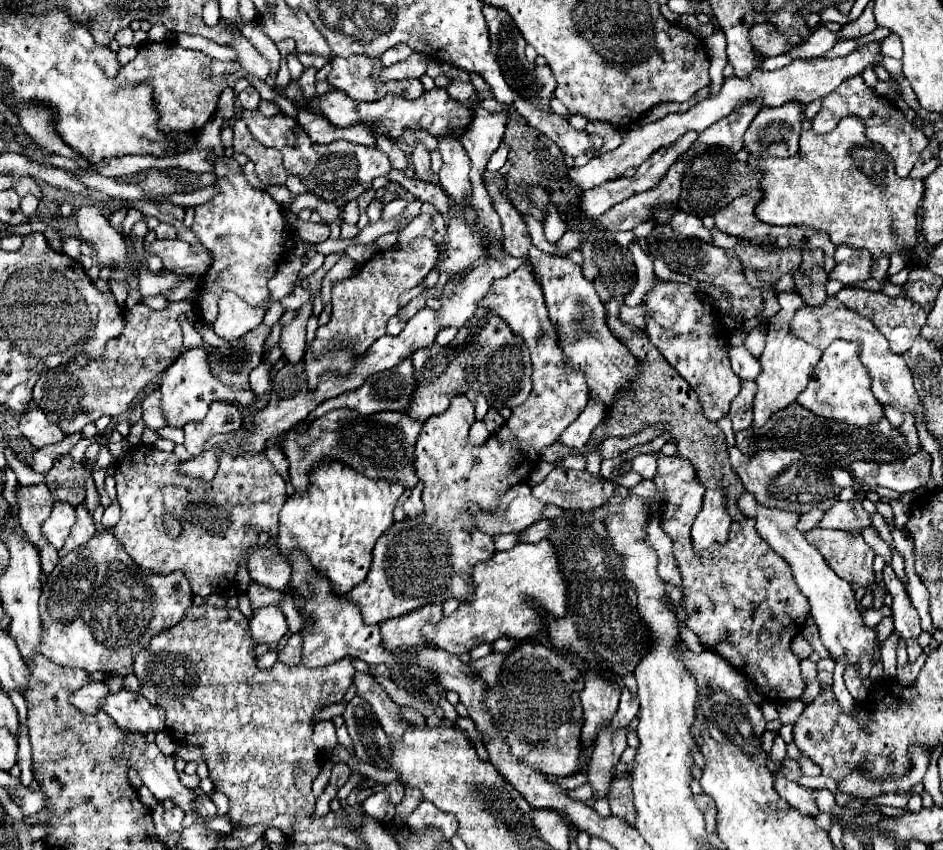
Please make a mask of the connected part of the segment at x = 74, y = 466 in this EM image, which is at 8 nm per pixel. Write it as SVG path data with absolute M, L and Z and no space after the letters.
M59 456L45 474L45 484L55 500L77 506L85 500L83 472L85 466L81 462L75 462L71 456Z

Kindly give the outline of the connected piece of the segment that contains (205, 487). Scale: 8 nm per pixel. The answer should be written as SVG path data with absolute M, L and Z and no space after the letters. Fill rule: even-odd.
M137 446L127 450L119 460L115 480L117 500L121 504L121 520L113 528L117 542L135 564L145 570L155 574L181 570L187 576L193 594L205 598L209 594L225 592L235 580L241 552L255 552L259 548L257 536L261 532L269 534L265 546L277 548L275 538L279 512L285 504L285 480L275 472L263 452L221 456L217 476L213 482L205 484L203 480L181 476L173 454L153 450L151 446ZM163 514L173 514L182 520L182 532L177 538L166 532Z

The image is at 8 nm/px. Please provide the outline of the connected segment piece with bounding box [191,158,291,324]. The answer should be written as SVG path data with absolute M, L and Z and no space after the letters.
M219 158L215 162L215 170L213 172L217 172L217 186L221 188L221 194L217 194L213 200L209 200L203 206L197 206L195 208L195 220L191 224L191 230L195 232L199 242L213 256L211 268L201 278L201 290L199 290L201 294L199 294L199 302L197 302L197 310L199 310L201 318L205 320L205 324L213 324L215 322L215 318L217 318L217 300L227 290L235 292L239 298L243 298L251 306L265 306L269 302L267 280L277 270L277 266L279 266L277 260L281 260L283 254L285 254L285 240L291 236L289 228L287 228L287 222L283 218L281 206L267 192L253 188L243 178L241 166L233 158Z

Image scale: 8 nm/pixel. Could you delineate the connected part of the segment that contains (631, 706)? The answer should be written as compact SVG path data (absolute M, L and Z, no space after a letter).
M625 688L623 694L621 694L621 702L619 702L619 710L611 722L613 730L619 730L619 728L627 728L631 724L631 720L639 714L639 702L631 696L631 692Z

